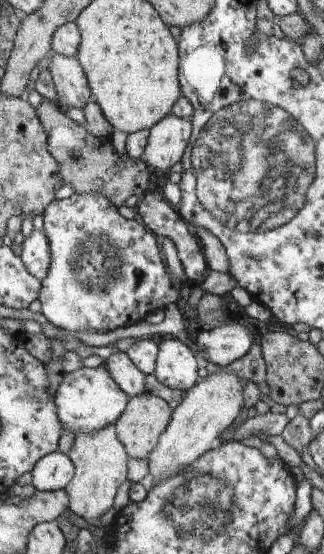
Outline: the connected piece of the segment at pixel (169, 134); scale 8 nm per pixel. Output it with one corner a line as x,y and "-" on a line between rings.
172,112
149,130
148,146
141,160
154,172
168,173
168,170
185,157
193,122

